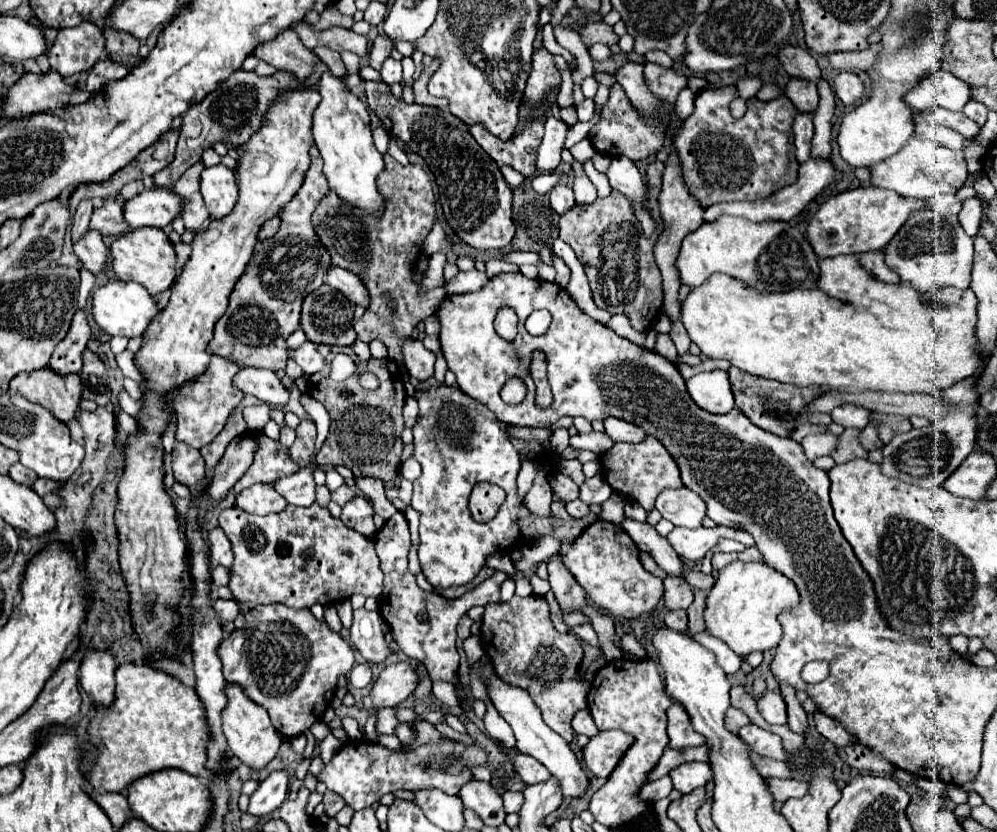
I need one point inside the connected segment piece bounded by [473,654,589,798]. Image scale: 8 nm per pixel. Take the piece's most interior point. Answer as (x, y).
(534, 738)

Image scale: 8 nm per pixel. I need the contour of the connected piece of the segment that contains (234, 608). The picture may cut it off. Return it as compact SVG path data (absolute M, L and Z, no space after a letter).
M217 598L217 600L213 602L213 608L217 610L217 616L219 616L221 620L235 620L235 616L239 614L239 606L237 606L237 602L233 602L233 598L231 598L231 600Z

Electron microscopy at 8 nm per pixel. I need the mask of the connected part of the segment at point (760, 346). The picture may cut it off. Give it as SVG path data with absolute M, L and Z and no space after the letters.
M853 254L825 258L819 262L819 268L817 288L789 290L787 294L757 294L757 290L737 282L737 278L711 274L685 298L681 322L689 338L701 348L701 354L725 358L749 374L795 386L937 394L979 370L981 358L977 356L979 350L975 350L973 336L977 324L977 298L971 288L943 288L935 290L931 296L919 294L903 282L899 286L883 284L873 276L869 278L859 258Z

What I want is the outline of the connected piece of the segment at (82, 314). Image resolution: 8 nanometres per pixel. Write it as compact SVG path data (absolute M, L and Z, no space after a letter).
M81 308L81 310L75 312L69 334L53 352L49 366L59 374L79 372L81 366L83 366L81 352L85 350L89 336L91 336L91 328L89 328L89 322L87 322L87 312L85 312L85 308Z

